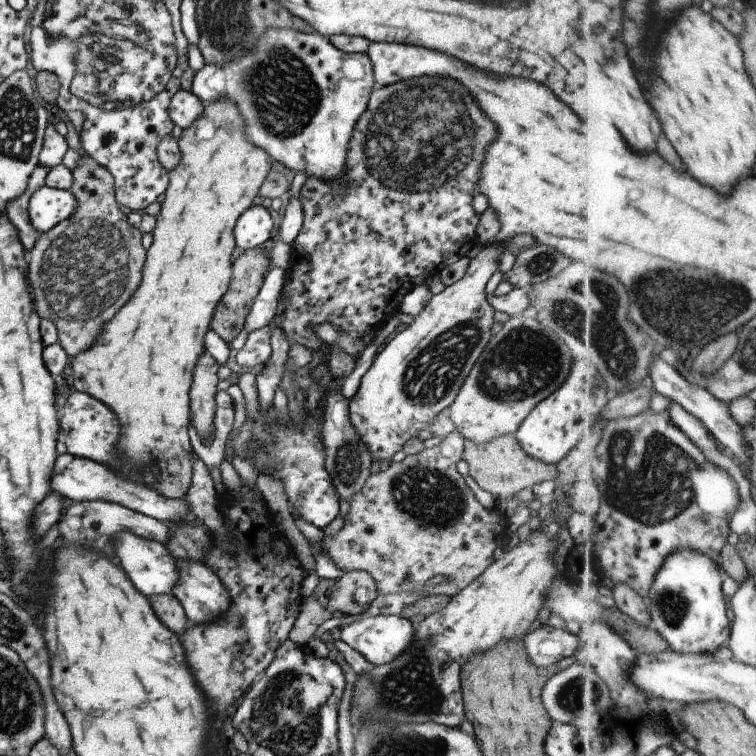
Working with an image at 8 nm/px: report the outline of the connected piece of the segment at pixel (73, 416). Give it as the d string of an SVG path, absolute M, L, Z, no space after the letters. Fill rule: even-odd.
M71 390L61 408L59 426L65 434L63 440L69 454L79 458L89 458L101 464L111 464L111 450L119 434L119 424L115 420L115 414L111 414L107 406L103 406L88 394Z

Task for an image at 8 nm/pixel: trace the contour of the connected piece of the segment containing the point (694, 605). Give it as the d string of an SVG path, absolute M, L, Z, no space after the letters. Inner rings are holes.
M685 548L667 556L651 588L651 614L655 628L669 642L669 650L715 655L726 649L733 622L727 616L730 603L723 592L724 581L722 564L707 554Z

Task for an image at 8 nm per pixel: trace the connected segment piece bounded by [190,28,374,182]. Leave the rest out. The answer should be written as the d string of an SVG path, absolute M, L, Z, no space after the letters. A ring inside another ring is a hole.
M267 28L255 42L255 46L225 66L203 65L194 72L190 92L204 104L219 98L231 100L245 124L247 142L261 148L271 161L280 162L293 170L305 172L321 182L345 180L345 156L347 142L353 126L365 110L373 73L367 53L345 53L337 50L329 41L314 30L302 32L293 28Z

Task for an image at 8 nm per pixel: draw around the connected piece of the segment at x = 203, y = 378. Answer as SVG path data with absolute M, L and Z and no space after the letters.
M206 353L199 354L195 362L193 384L189 390L189 406L191 406L191 426L197 430L202 444L209 444L213 439L213 412L215 403L215 386L217 386L217 362Z

